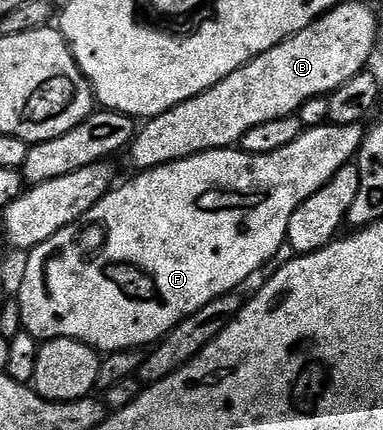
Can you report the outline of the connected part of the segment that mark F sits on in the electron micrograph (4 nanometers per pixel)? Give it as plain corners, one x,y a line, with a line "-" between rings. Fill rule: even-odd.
329,122
318,125
317,128
306,128
296,138
296,142
288,142
275,152
268,154
248,154
237,147
218,148
214,152
199,152
197,156
189,156
183,160
177,160
171,164
162,164
159,168
147,168
139,171
138,176
131,178
127,184
119,183
106,193
99,204
92,206
88,214
76,223
62,228
48,242
29,249
26,260
26,269
22,272
22,285
18,288
16,299
18,309
22,315
22,327
32,333
37,340
80,340
88,347
102,354
111,352
128,352
141,349
141,344
153,346
166,335
167,332
178,325
186,316
196,314
208,302
212,302
221,296
229,296
245,282
249,276
254,276
281,248
286,244
288,234
288,222
292,222
292,214
320,186
324,186
336,174
336,170
343,168
357,157
358,150
362,146
363,129
357,124
331,124

